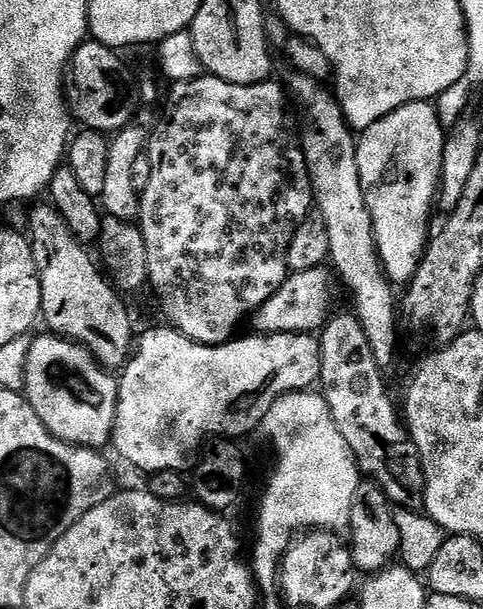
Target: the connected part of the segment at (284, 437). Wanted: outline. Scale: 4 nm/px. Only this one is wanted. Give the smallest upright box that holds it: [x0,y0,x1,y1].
[251,391,361,593]

